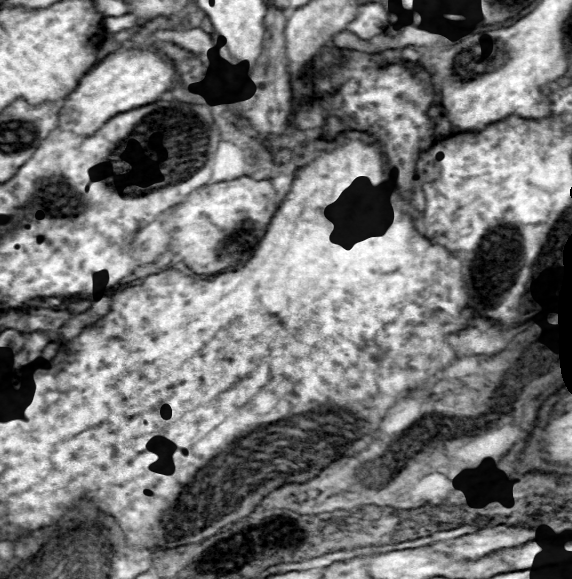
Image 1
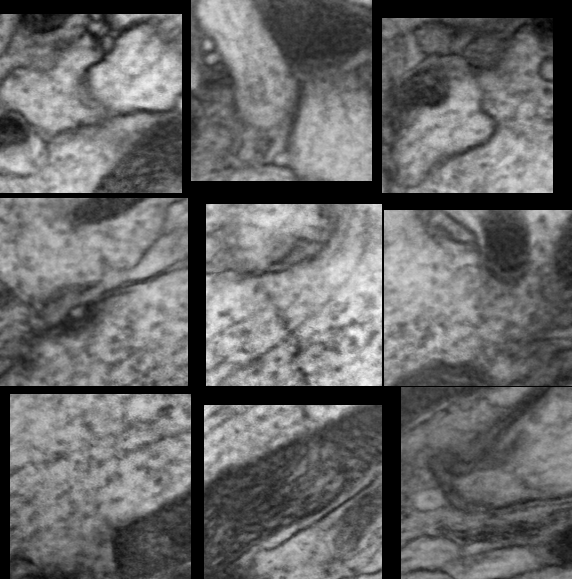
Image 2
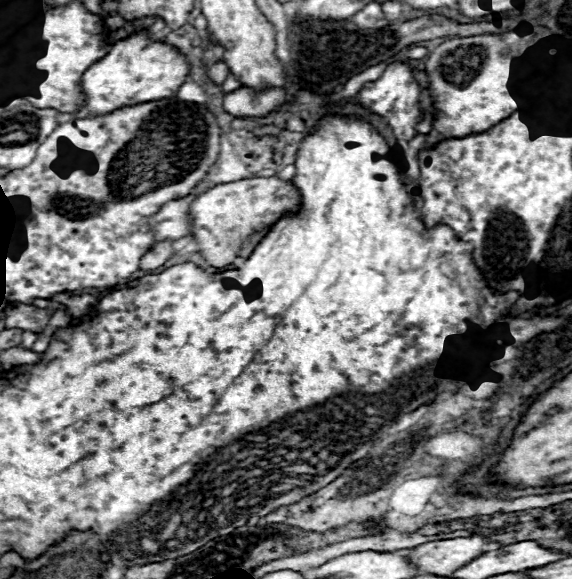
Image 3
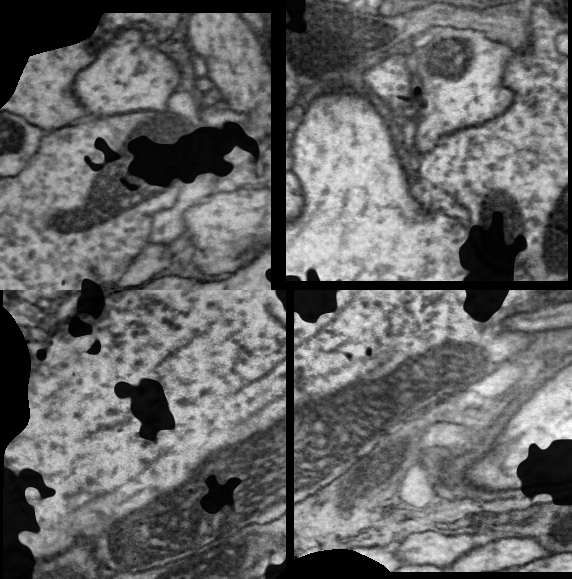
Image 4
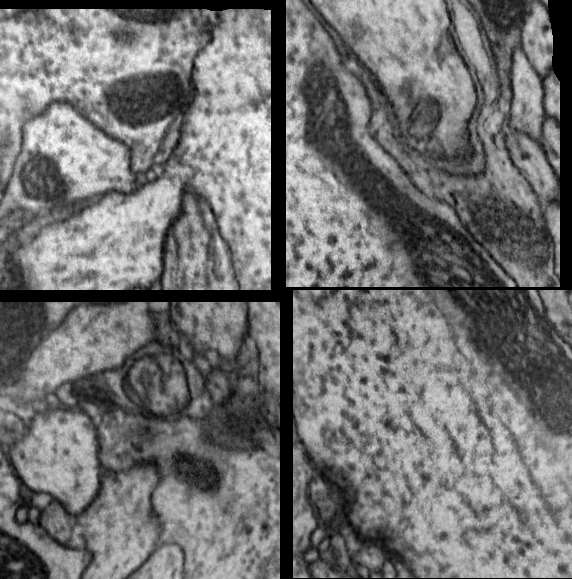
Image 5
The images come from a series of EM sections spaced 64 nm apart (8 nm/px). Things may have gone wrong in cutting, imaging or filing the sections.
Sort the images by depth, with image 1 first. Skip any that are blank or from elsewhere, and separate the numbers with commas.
1, 3, 4, 2, 5

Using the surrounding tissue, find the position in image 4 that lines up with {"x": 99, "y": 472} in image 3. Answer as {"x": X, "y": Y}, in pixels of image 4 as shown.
{"x": 102, "y": 471}

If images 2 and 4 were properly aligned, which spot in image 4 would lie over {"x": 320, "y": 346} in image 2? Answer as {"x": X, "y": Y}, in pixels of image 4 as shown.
{"x": 312, "y": 329}

